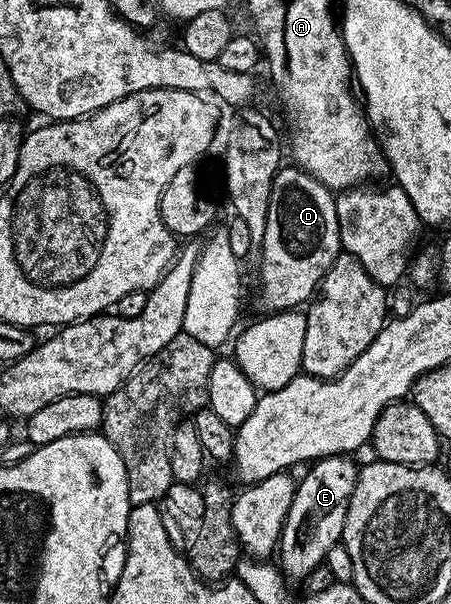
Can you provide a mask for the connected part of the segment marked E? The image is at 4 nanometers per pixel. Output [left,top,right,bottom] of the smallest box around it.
[277,455,360,580]

